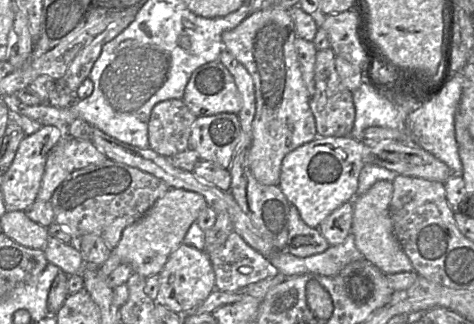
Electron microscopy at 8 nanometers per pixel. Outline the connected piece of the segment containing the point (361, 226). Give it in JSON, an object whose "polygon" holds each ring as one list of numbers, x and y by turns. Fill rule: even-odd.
{"polygon":[[380,180,366,193,356,196,352,201,353,219,351,233,354,236,355,245,363,258,385,275,414,271,410,259,394,235,389,211,392,194,392,182]]}

